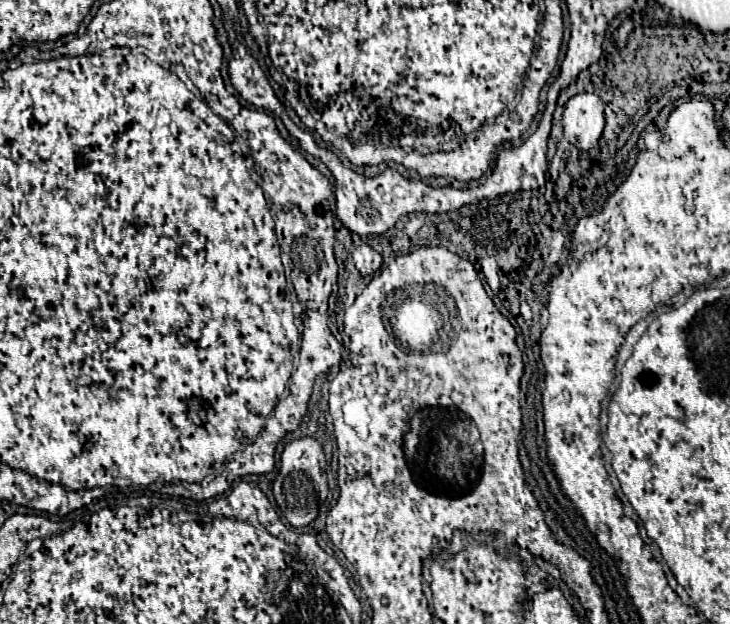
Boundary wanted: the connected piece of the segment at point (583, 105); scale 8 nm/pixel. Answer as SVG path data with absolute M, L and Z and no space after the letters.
M594 93L574 95L564 109L564 137L578 147L588 151L596 147L604 129L604 103Z

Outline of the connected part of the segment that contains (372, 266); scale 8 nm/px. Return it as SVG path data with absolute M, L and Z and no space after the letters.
M360 245L354 249L352 253L352 259L354 259L354 265L356 269L362 273L362 275L372 275L380 269L382 265L382 257L368 245Z

